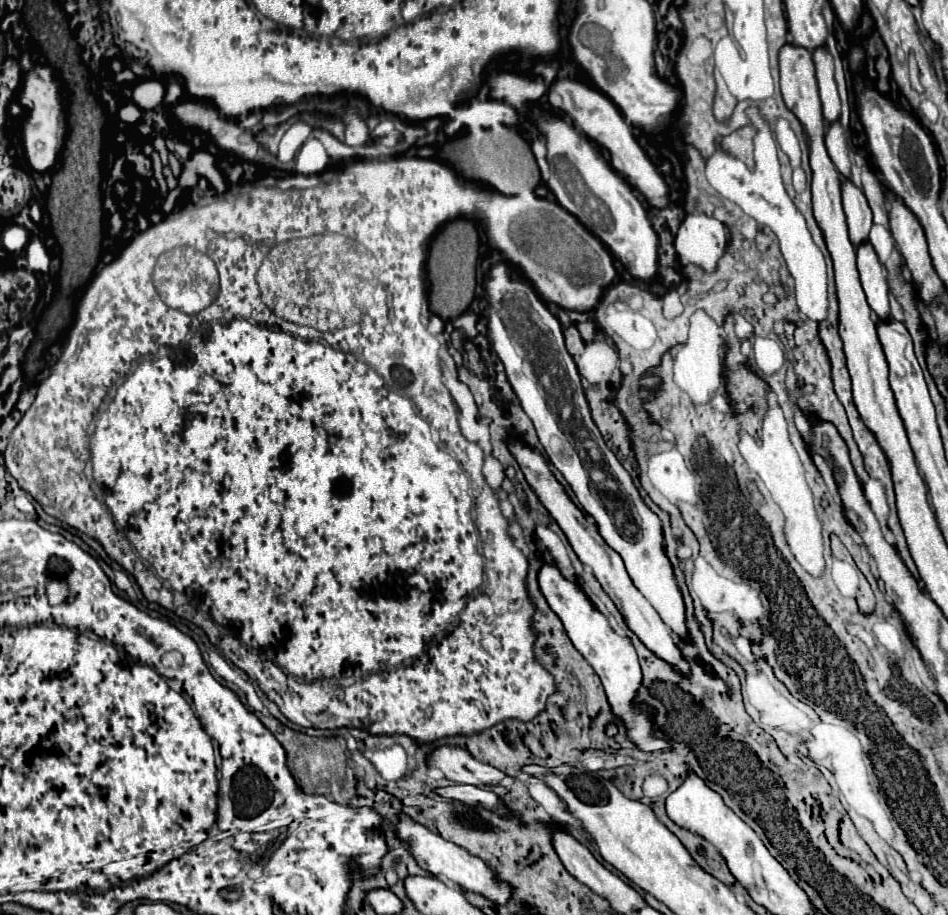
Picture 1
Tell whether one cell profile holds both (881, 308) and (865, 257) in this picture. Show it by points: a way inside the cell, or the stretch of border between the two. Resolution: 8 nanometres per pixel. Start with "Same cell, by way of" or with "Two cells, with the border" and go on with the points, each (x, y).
Same cell, by way of (881, 293)

